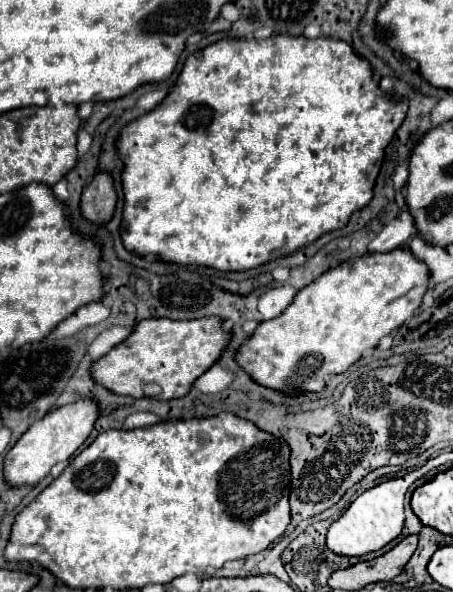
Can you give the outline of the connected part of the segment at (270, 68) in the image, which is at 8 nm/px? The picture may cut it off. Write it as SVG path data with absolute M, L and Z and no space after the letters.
M276 35L268 39L220 39L204 49L188 55L176 85L164 97L160 105L142 117L124 125L116 139L118 155L122 157L122 191L124 191L124 235L122 243L126 251L144 255L156 255L164 263L178 265L204 265L218 271L248 271L252 267L260 267L268 261L274 261L282 255L294 253L320 235L342 229L350 215L362 207L366 207L372 199L374 181L384 161L384 149L394 137L396 129L404 121L408 111L408 101L392 101L388 99L376 81L372 81L370 63L358 57L352 47L344 41L336 41L330 37L306 39L306 37L290 37Z

